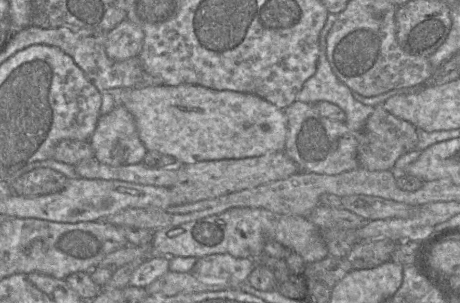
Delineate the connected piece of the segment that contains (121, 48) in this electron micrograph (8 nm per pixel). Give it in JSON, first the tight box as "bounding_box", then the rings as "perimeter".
{"bounding_box":[105,19,144,61],"perimeter":[[[125,19],[106,34],[105,49],[108,57],[123,61],[138,56],[143,45],[144,32],[135,23]]]}

